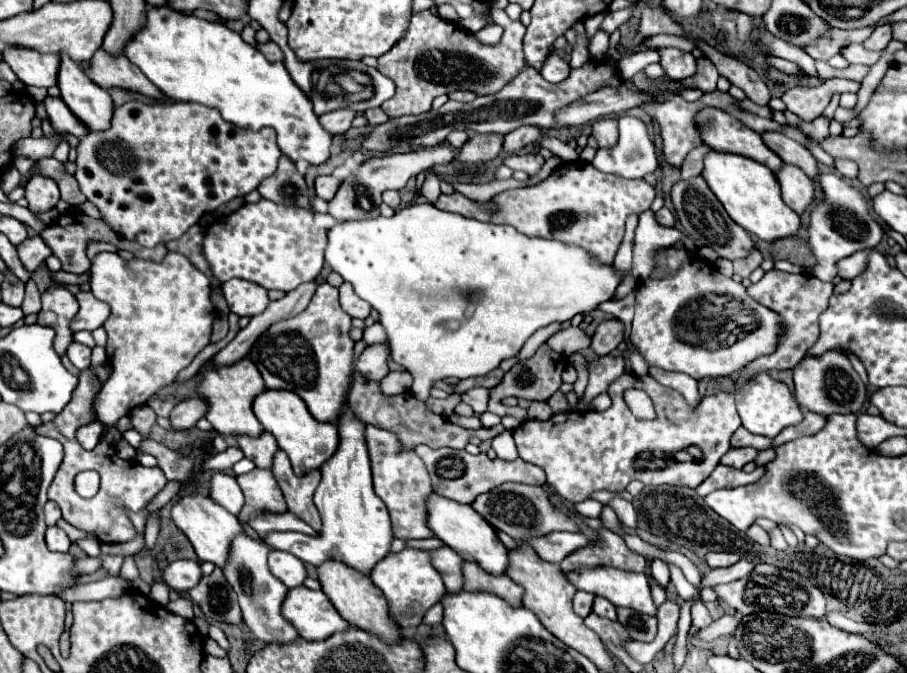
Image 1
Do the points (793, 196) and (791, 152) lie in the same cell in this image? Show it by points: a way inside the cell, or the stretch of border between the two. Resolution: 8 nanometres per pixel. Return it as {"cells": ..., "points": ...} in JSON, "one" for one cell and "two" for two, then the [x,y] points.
{"cells":"two","points":[[784,162],[796,165],[807,174],[807,177],[815,180]]}

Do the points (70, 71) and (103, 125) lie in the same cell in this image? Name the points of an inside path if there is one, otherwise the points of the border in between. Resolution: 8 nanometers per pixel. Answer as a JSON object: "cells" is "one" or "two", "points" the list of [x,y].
{"cells":"one","points":[[75,85],[97,102]]}

